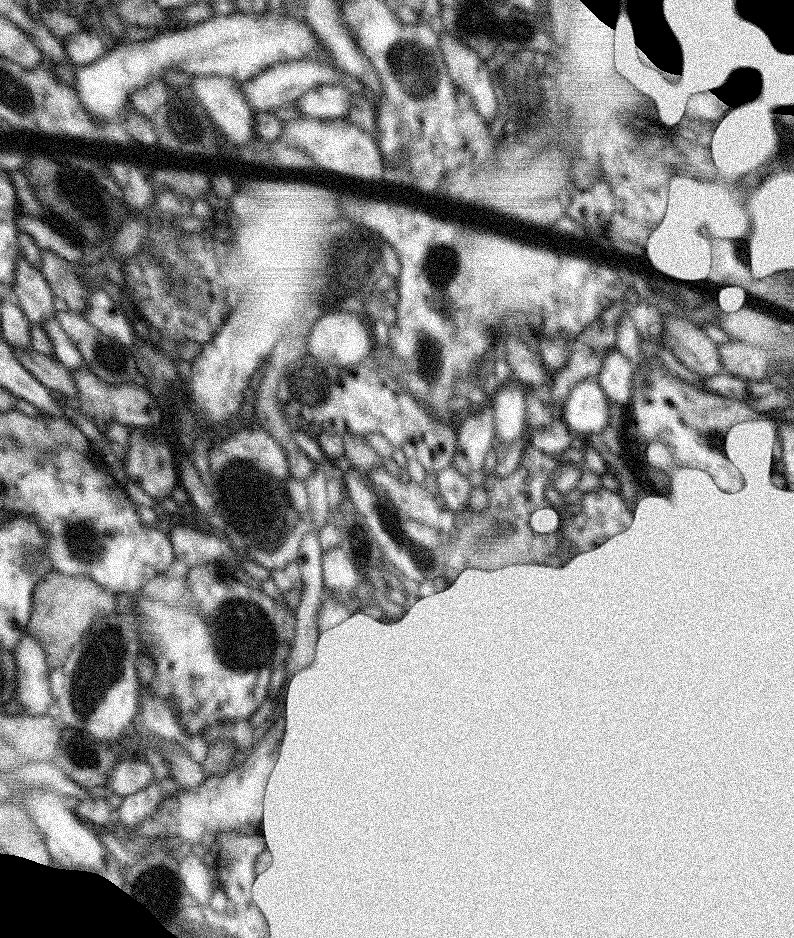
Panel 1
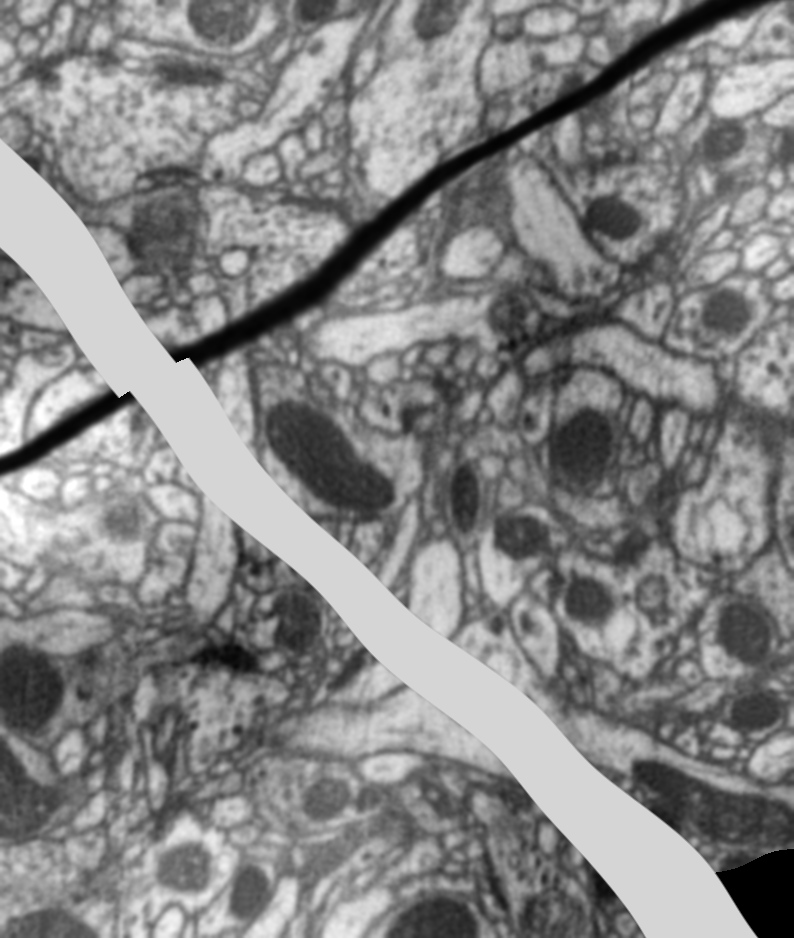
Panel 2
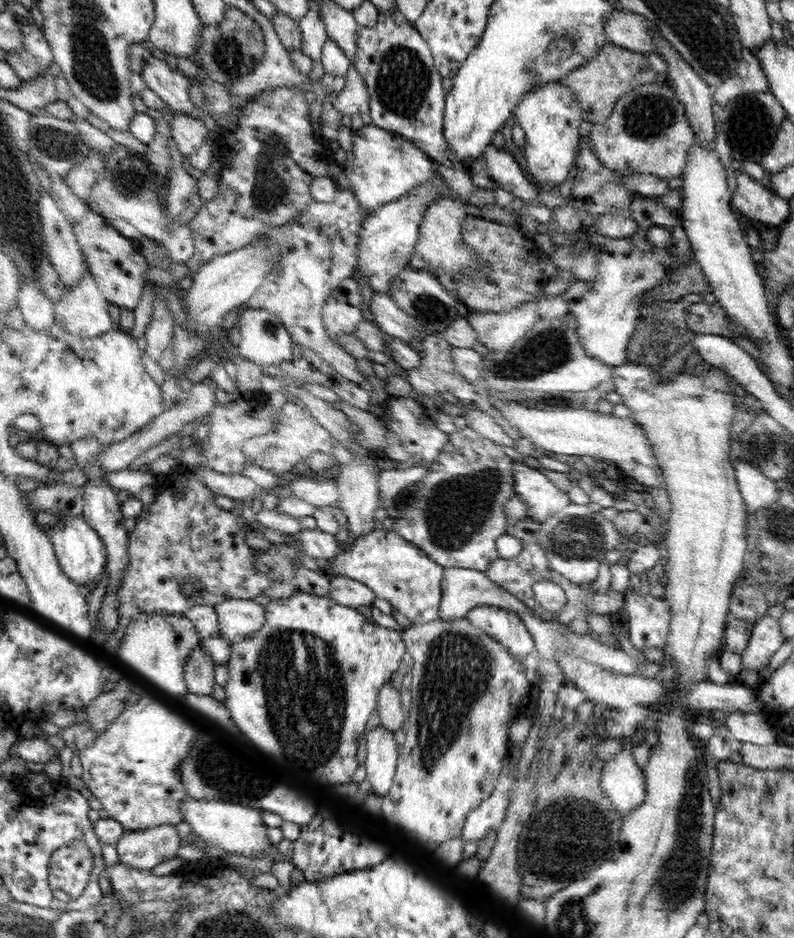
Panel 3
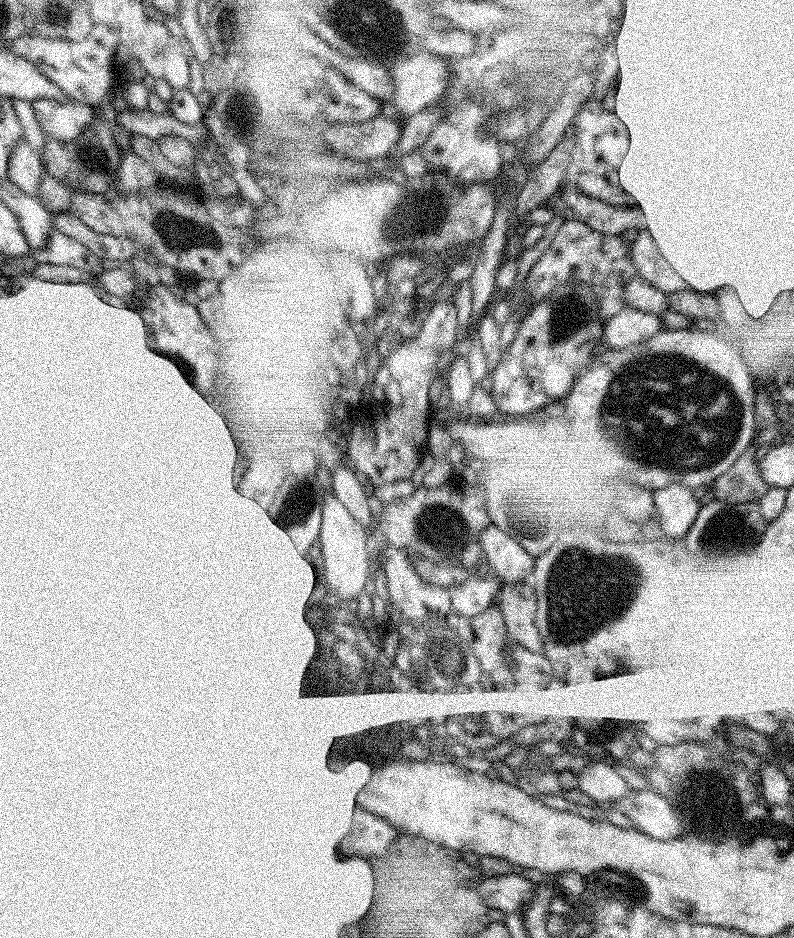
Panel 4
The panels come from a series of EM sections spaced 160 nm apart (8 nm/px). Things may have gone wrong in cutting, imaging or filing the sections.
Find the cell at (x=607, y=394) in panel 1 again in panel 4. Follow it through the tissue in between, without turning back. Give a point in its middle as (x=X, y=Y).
(x=628, y=328)

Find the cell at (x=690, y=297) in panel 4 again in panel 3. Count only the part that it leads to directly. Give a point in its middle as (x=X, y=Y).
(x=198, y=672)

